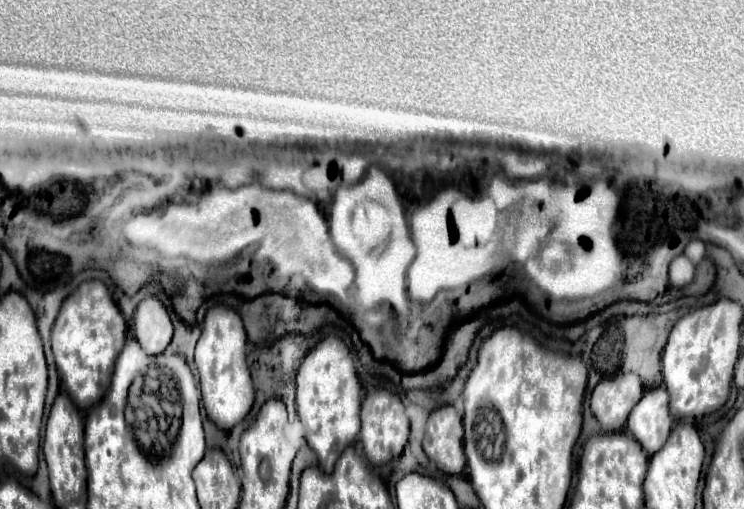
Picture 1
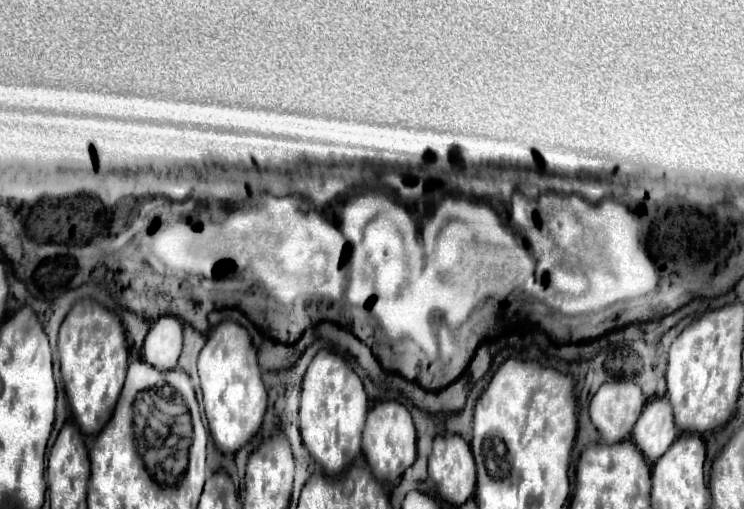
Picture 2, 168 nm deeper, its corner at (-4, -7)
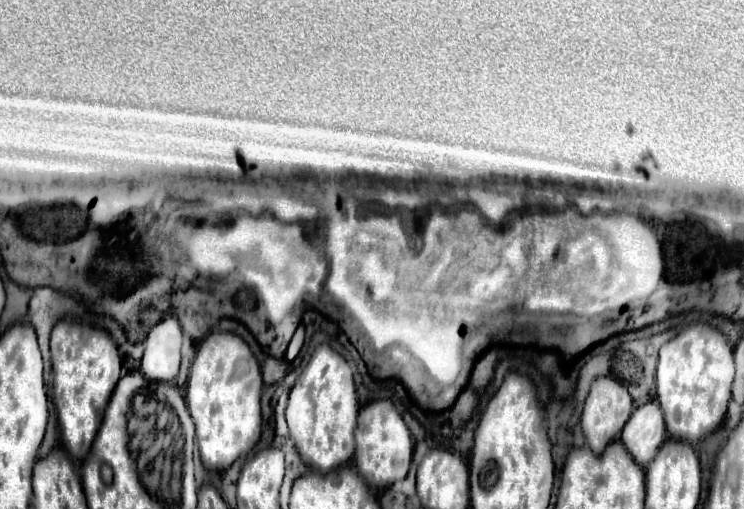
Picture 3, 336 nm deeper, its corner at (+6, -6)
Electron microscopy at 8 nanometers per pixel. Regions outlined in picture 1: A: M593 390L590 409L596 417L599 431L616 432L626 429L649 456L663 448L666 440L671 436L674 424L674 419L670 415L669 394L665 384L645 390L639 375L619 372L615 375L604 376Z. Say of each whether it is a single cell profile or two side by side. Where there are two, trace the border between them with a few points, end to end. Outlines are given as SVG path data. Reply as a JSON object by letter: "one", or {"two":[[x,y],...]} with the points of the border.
{"A":{"two":[[645,390],[628,413],[626,428]]}}

